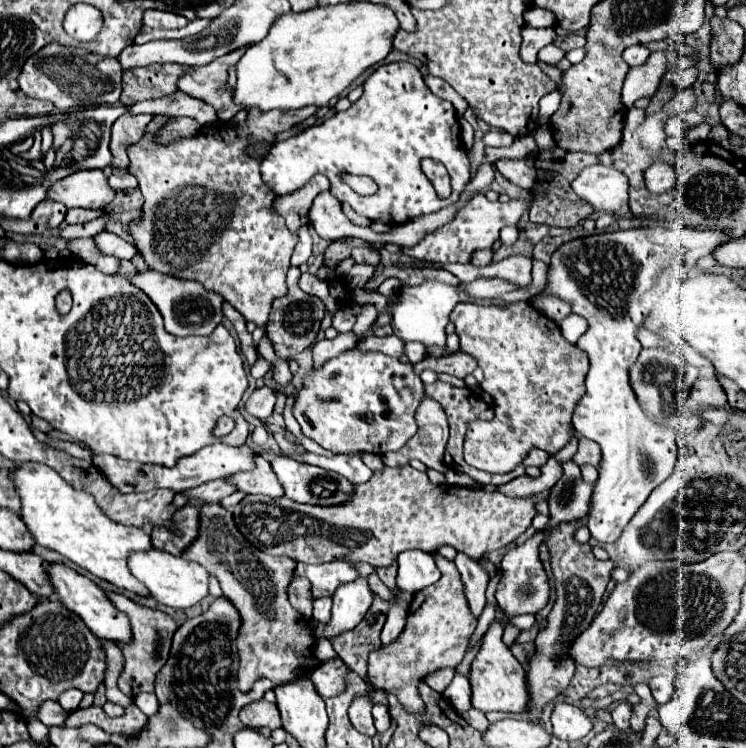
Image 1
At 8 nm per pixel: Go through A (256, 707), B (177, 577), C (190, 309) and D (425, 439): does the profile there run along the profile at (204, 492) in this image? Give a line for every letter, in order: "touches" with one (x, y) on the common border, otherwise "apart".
A: apart
B: apart
C: apart
D: apart

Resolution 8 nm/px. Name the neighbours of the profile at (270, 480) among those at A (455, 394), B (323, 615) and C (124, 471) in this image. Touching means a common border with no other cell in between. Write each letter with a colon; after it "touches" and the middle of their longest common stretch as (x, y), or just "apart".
A: apart
B: apart
C: touches (243, 470)

